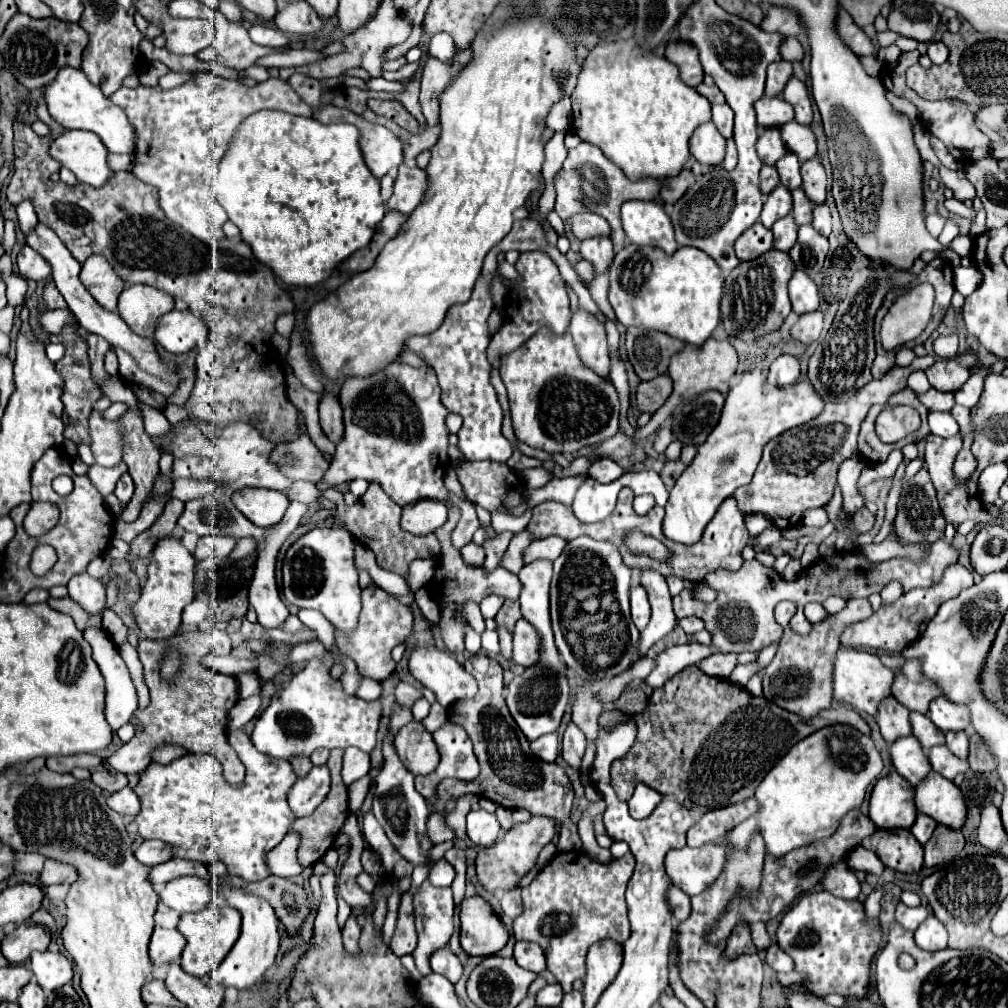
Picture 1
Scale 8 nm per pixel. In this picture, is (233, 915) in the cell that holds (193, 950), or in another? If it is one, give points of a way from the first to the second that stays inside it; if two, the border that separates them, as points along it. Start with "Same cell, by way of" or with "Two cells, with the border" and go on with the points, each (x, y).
Same cell, by way of (200, 945)

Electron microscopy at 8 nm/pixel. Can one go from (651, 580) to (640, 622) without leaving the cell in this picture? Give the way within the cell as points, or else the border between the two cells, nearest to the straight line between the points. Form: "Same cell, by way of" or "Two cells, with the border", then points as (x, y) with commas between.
Two cells, with the border (637, 582), (642, 584), (642, 587), (646, 590), (649, 604), (651, 605), (650, 622), (640, 632)

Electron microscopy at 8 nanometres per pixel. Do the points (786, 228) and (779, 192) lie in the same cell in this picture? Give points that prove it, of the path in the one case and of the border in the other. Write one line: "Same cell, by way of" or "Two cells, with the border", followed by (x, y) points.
Two cells, with the border (771, 229), (774, 226), (774, 223), (778, 221), (778, 219), (781, 219), (782, 217), (791, 214)

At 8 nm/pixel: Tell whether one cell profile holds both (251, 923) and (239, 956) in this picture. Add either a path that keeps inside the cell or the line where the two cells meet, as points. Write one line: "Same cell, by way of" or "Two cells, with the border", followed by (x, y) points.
Same cell, by way of (249, 940)

